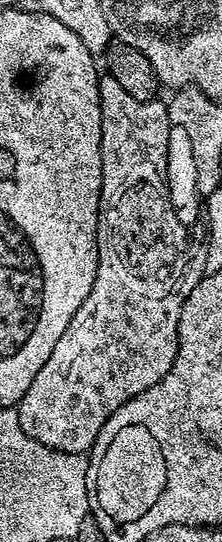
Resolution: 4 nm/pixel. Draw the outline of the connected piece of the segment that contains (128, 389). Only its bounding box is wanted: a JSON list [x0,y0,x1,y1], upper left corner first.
[16,75,206,454]

